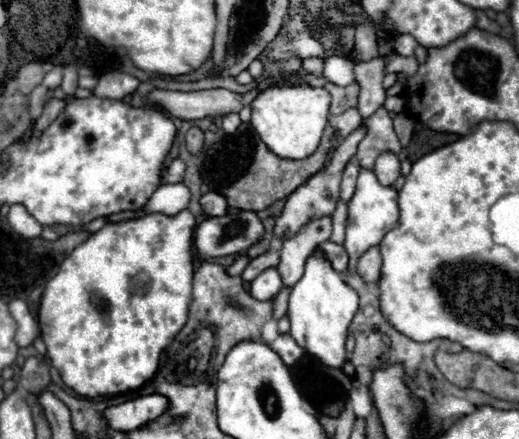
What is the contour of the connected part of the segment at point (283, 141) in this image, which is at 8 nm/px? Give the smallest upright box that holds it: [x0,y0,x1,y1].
[252,86,330,160]

